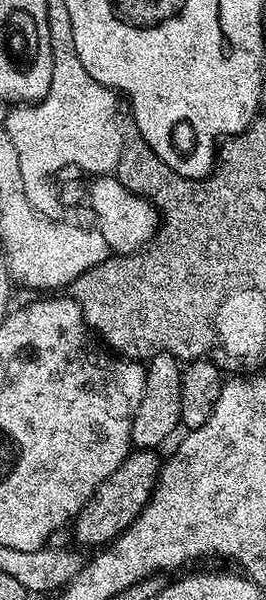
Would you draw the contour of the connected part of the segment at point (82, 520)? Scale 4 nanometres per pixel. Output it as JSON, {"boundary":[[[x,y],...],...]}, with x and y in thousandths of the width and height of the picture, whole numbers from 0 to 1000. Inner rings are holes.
{"boundary":[[[508,748],[459,768],[451,780],[436,780],[436,787],[421,787],[421,793],[406,793],[406,800],[391,800],[361,820],[346,820],[271,870],[271,897],[297,912],[380,913],[511,868],[594,805],[602,763],[586,758],[579,750]]]}

